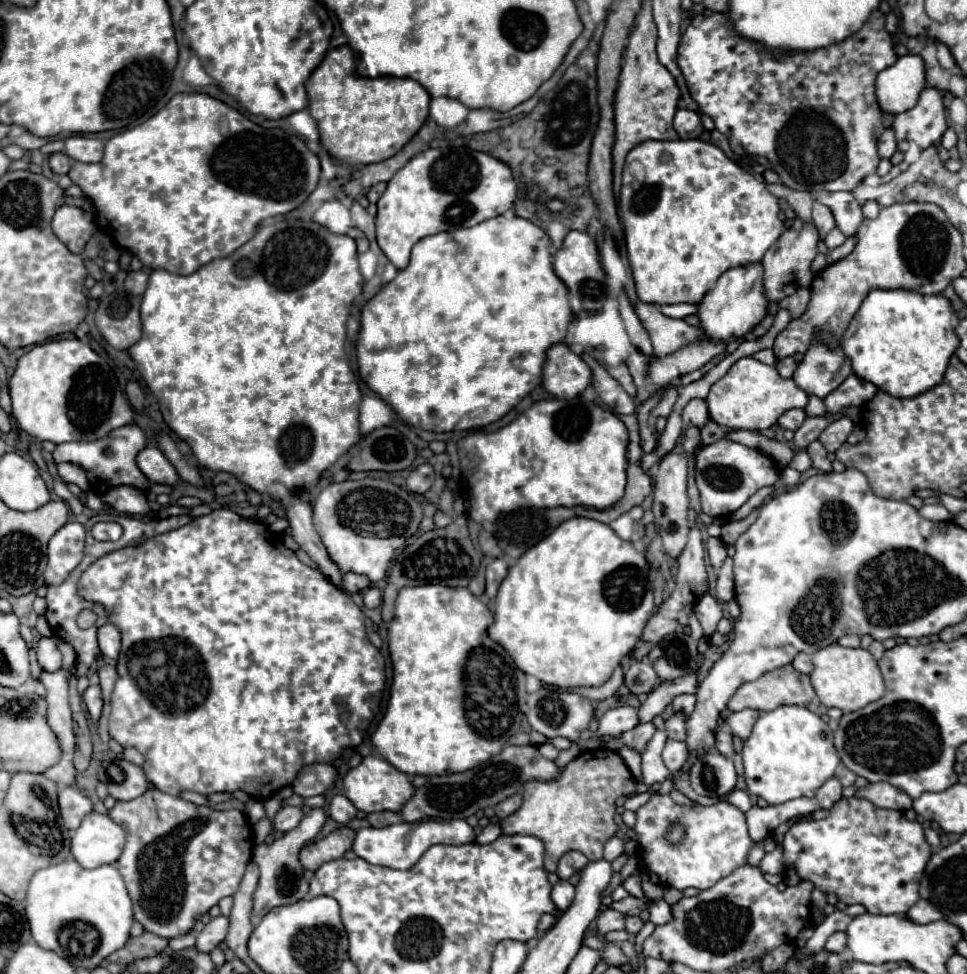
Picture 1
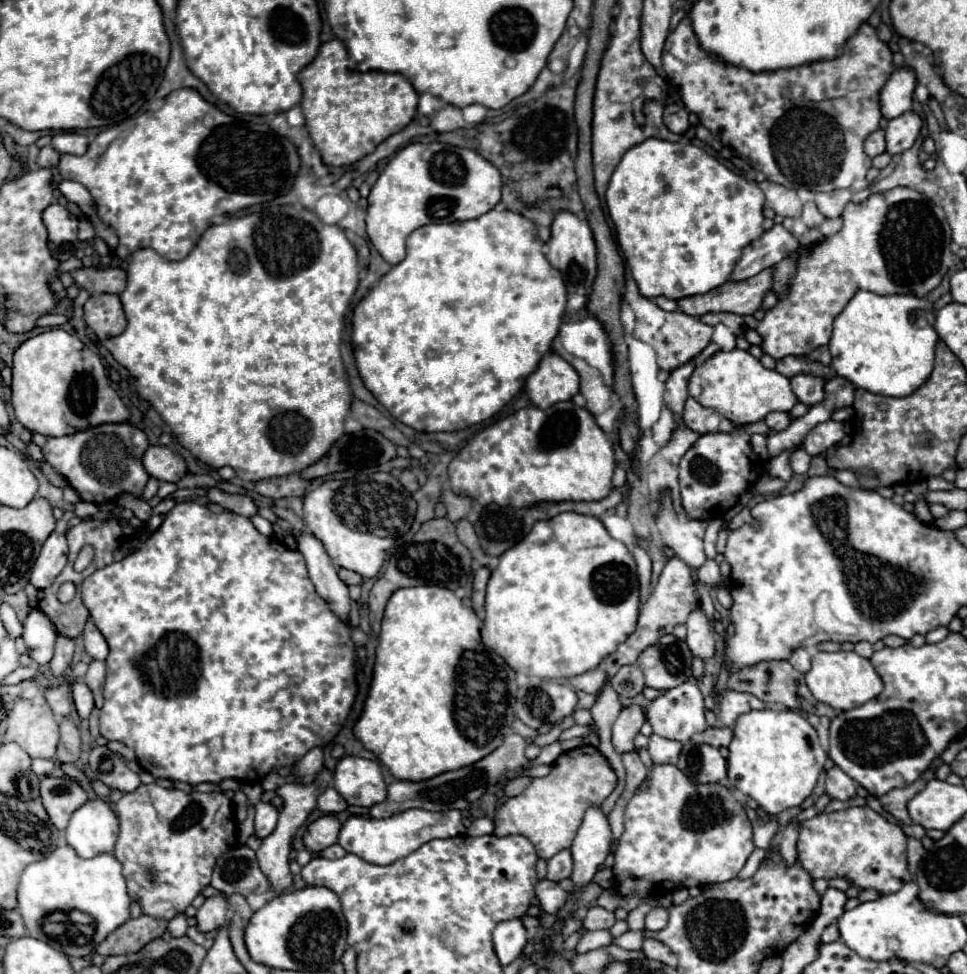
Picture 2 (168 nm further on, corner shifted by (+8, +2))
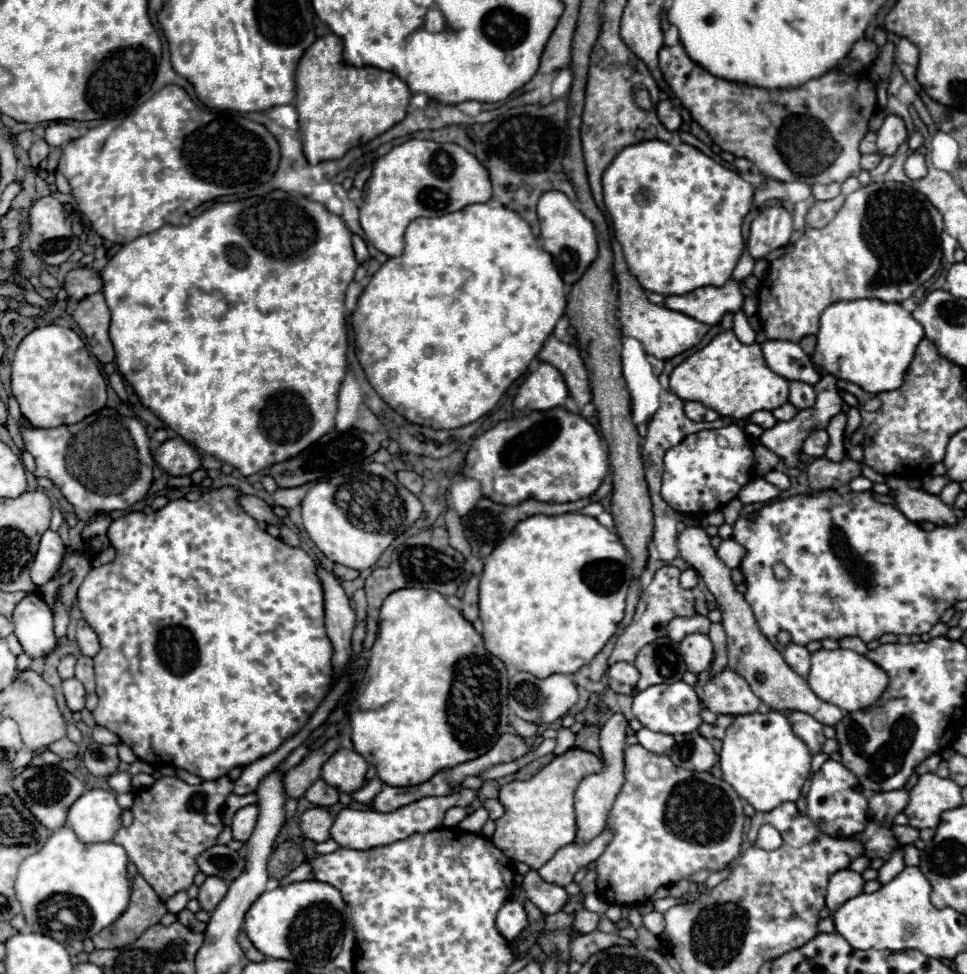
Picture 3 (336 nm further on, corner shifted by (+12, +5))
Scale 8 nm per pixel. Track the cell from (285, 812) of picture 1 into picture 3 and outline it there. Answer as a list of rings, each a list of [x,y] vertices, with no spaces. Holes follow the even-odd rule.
[[[255,804],[241,808],[241,810],[235,814],[233,824],[231,824],[231,828],[233,828],[233,838],[235,838],[235,840],[241,840],[241,842],[247,842],[249,836],[253,834],[253,828],[255,828],[257,820],[259,820],[259,808],[257,808]]]

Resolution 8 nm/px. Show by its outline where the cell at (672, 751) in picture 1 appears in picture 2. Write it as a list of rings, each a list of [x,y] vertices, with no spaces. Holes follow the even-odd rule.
[[[653,733],[649,737],[647,751],[649,751],[653,763],[657,763],[657,765],[661,765],[661,763],[677,763],[679,753],[681,753],[681,743],[665,739],[665,737],[659,737],[659,735]]]

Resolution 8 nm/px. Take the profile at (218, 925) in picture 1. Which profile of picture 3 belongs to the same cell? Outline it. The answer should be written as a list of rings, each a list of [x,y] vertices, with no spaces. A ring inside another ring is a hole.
[[[209,876],[203,882],[203,886],[199,888],[199,896],[197,896],[201,910],[213,912],[217,908],[217,904],[225,898],[225,894],[227,894],[227,884],[217,876]]]

